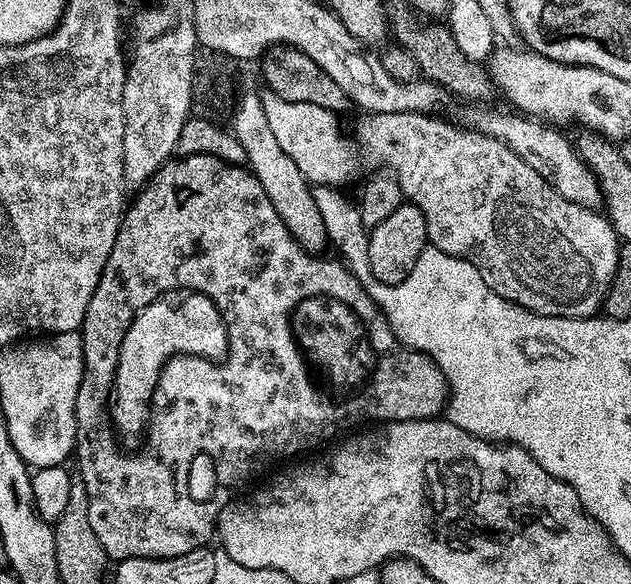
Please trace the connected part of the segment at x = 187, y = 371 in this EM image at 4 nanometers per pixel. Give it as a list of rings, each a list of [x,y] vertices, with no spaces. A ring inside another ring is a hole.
[[[191,155],[190,157],[178,156],[176,159],[170,159],[166,161],[165,165],[154,174],[149,181],[146,181],[144,185],[140,186],[137,198],[130,200],[128,202],[127,208],[121,219],[121,226],[117,228],[117,234],[115,235],[115,243],[113,244],[113,250],[111,255],[108,256],[107,263],[104,265],[104,269],[101,272],[99,283],[96,285],[95,291],[92,293],[91,301],[87,305],[87,311],[84,312],[83,323],[80,327],[81,334],[81,343],[83,345],[83,359],[84,359],[84,369],[83,369],[83,379],[80,380],[80,387],[78,394],[75,399],[75,417],[76,417],[76,439],[77,444],[75,446],[75,461],[77,457],[77,469],[79,472],[79,480],[85,484],[87,487],[87,499],[89,500],[89,514],[91,515],[91,527],[95,530],[95,535],[99,538],[99,543],[103,543],[103,551],[105,552],[106,558],[112,559],[114,562],[126,561],[127,559],[135,559],[136,557],[178,557],[179,555],[187,555],[191,551],[200,549],[202,547],[208,546],[210,544],[209,540],[212,542],[215,537],[215,530],[212,529],[209,525],[205,523],[197,523],[197,525],[191,525],[187,521],[187,509],[193,509],[189,501],[185,501],[181,497],[181,501],[177,501],[179,507],[171,507],[171,487],[183,487],[183,479],[185,479],[185,473],[187,473],[187,460],[189,461],[189,471],[199,471],[199,473],[227,473],[227,477],[233,477],[235,481],[237,479],[245,479],[245,486],[249,487],[257,481],[256,477],[260,475],[264,469],[272,470],[273,464],[276,461],[285,461],[288,462],[290,459],[288,457],[293,457],[296,453],[301,453],[304,449],[309,449],[312,445],[317,445],[320,441],[325,441],[328,437],[336,438],[337,432],[340,429],[349,429],[352,430],[354,427],[352,425],[357,425],[360,421],[369,421],[365,423],[384,423],[386,421],[423,421],[426,419],[440,418],[442,414],[446,412],[447,402],[449,399],[449,384],[447,379],[443,375],[443,371],[439,371],[439,367],[434,363],[432,359],[428,357],[426,353],[418,353],[411,349],[406,349],[400,341],[397,340],[397,337],[391,331],[391,327],[387,323],[387,319],[381,313],[381,308],[373,302],[373,299],[367,295],[367,291],[361,285],[360,279],[350,271],[348,265],[342,263],[340,260],[332,261],[331,258],[325,257],[326,255],[318,255],[316,253],[306,253],[305,249],[301,244],[299,244],[296,239],[287,231],[287,227],[281,219],[279,219],[279,213],[275,211],[275,207],[271,207],[271,199],[267,199],[267,191],[263,191],[263,187],[259,183],[257,176],[249,172],[248,168],[231,165],[219,159],[218,157],[212,157],[211,155]],[[168,289],[181,289],[180,291],[196,291],[198,293],[204,293],[206,296],[210,297],[213,300],[215,307],[221,312],[222,319],[225,321],[226,331],[229,337],[229,348],[226,355],[218,361],[204,359],[202,357],[194,357],[192,355],[181,355],[172,357],[172,359],[166,362],[164,368],[160,373],[160,377],[156,384],[156,388],[151,397],[151,405],[149,407],[149,417],[142,420],[142,435],[140,439],[140,444],[134,442],[129,442],[127,440],[118,440],[121,435],[121,431],[113,428],[112,415],[109,410],[109,404],[111,401],[111,392],[113,390],[113,383],[115,379],[116,367],[118,365],[118,353],[119,353],[119,343],[120,338],[117,335],[122,335],[130,327],[131,322],[136,316],[137,312],[140,309],[143,309],[147,305],[151,304],[156,300],[160,300],[162,295],[168,294],[165,293]]]

